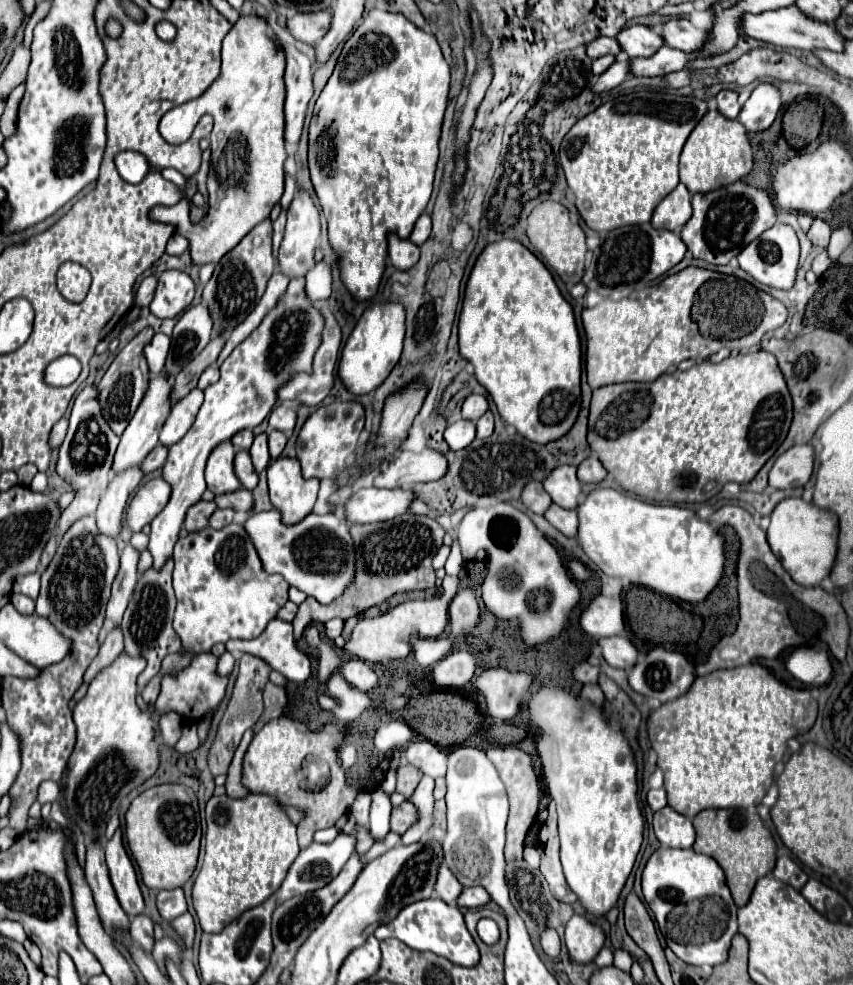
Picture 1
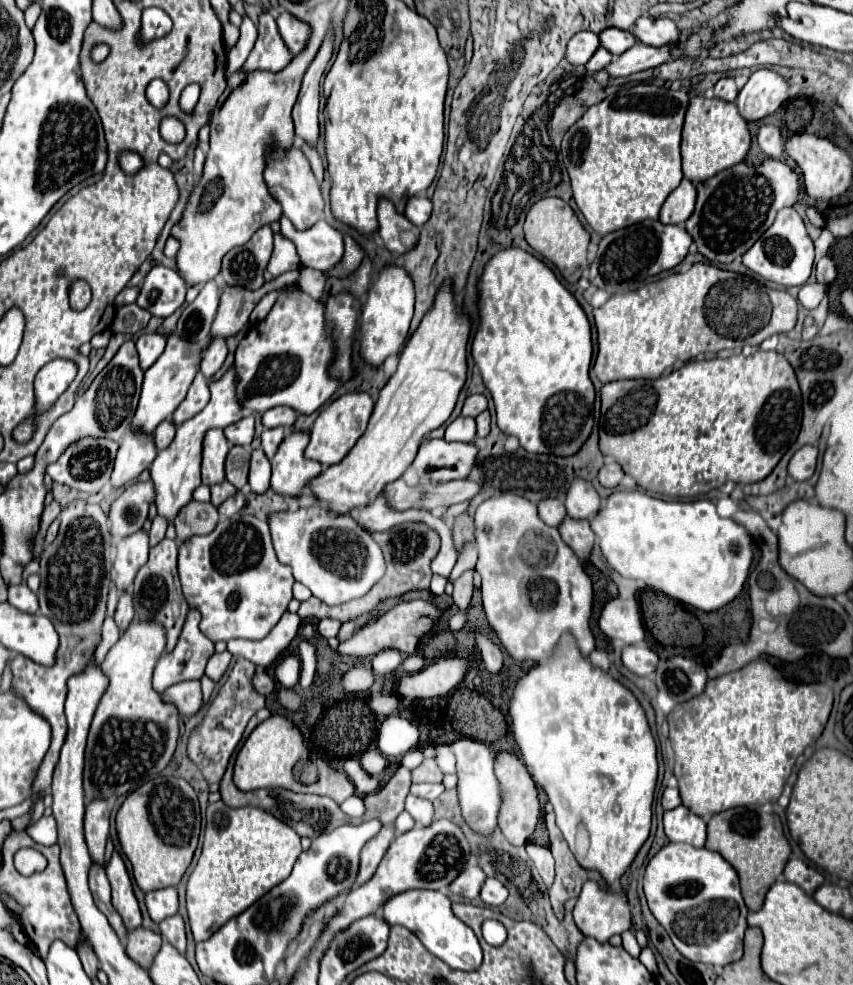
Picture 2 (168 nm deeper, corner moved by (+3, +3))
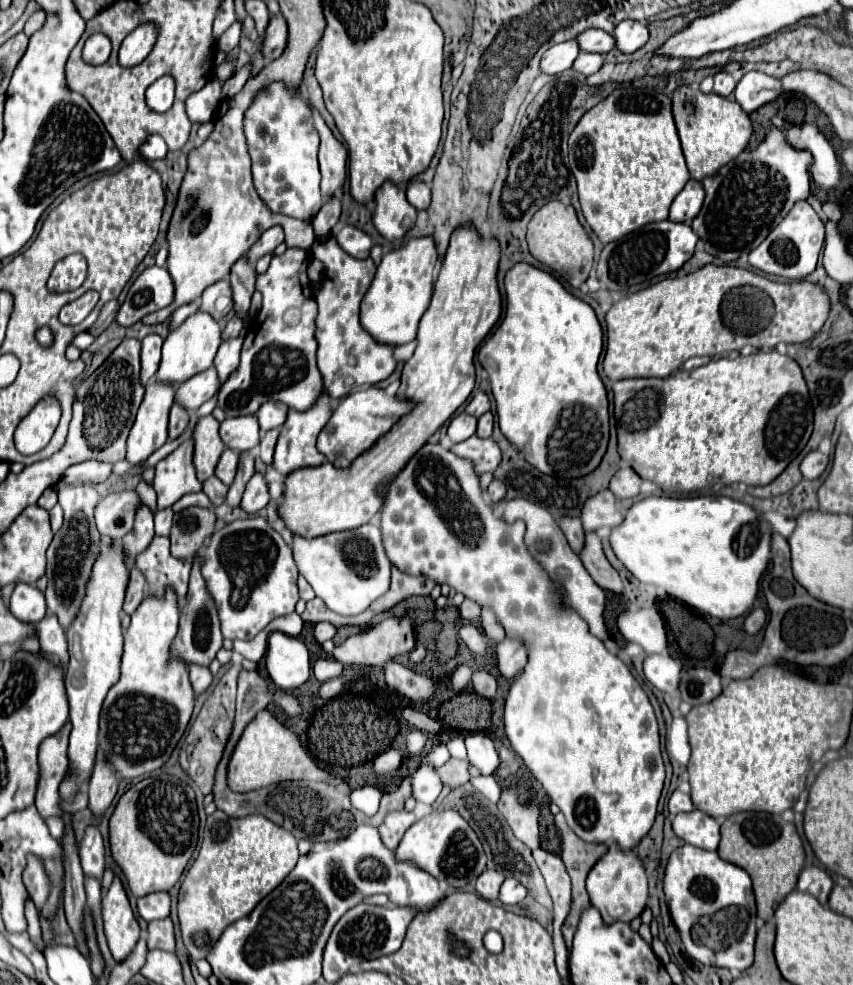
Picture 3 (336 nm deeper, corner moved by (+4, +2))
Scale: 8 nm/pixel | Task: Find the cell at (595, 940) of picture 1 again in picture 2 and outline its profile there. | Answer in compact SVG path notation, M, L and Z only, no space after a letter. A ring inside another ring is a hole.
M596 882L584 884L572 914L574 914L574 922L576 922L578 930L586 938L594 938L598 942L608 942L614 934L622 934L624 930L630 928L630 906L628 906L626 896L616 894L616 892L604 892L598 888Z

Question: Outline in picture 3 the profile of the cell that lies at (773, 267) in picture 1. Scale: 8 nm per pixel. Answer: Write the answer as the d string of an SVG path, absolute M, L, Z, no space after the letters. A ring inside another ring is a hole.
M799 201L791 213L777 225L767 239L749 253L749 263L769 275L779 275L785 279L805 279L817 267L819 253L825 243L825 223L815 213L807 201Z

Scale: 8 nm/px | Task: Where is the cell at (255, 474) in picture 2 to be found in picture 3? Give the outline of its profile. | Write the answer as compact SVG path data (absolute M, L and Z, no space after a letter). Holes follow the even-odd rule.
M255 473L243 493L243 499L241 499L241 509L249 515L261 511L269 501L269 491L267 491L267 483L263 479L261 473Z

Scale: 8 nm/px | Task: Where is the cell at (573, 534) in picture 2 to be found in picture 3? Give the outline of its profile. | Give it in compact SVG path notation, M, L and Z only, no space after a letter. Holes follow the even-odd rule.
M587 533L587 543L585 543L585 549L581 551L579 557L581 557L585 569L589 571L589 575L593 577L593 581L599 587L603 587L607 591L613 591L613 593L623 593L621 577L611 567L611 563L607 561L607 557L603 553L603 547L601 547L601 541L595 533Z

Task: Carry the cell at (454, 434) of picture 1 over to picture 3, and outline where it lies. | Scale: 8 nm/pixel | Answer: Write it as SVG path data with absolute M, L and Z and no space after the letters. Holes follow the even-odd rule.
M459 413L457 417L451 419L447 435L453 443L461 443L465 439L469 439L471 435L475 435L477 431L477 417L469 415L469 413Z

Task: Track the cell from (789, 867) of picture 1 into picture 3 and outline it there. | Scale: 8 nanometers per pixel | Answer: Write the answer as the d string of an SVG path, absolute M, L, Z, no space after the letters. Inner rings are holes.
M811 865L811 867L805 867L801 871L797 889L803 891L803 893L811 893L813 897L817 897L817 901L821 905L827 905L829 893L833 889L833 879L831 879L831 875L827 871Z

